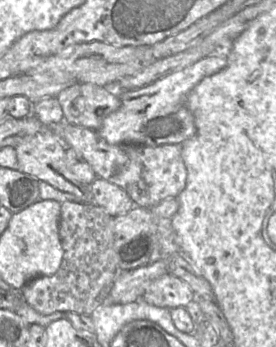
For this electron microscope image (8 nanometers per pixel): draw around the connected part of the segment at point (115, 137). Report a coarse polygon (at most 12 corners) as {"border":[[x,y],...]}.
{"border":[[229,48],[120,90],[97,131],[109,144],[181,144],[196,133],[191,90]]}

